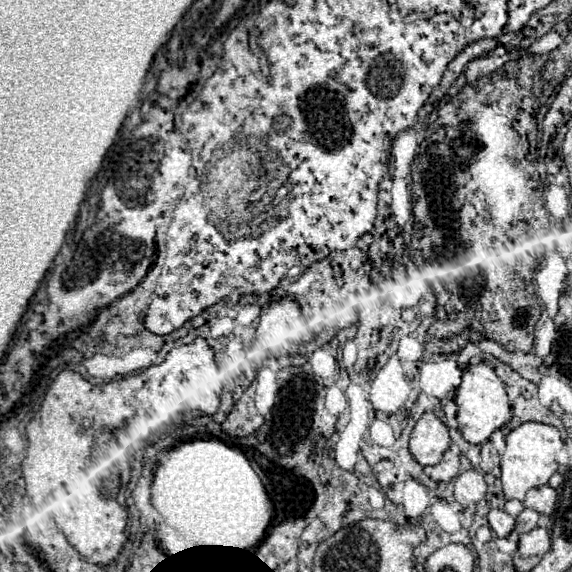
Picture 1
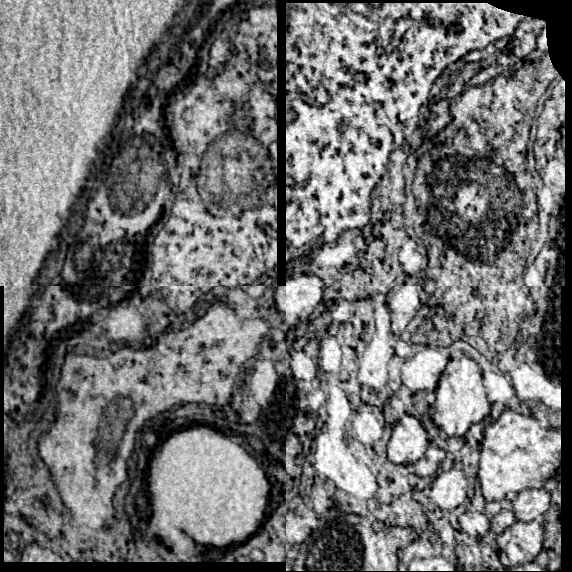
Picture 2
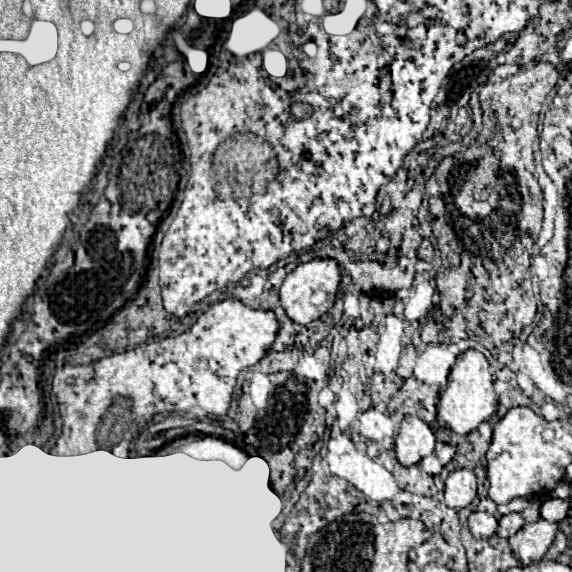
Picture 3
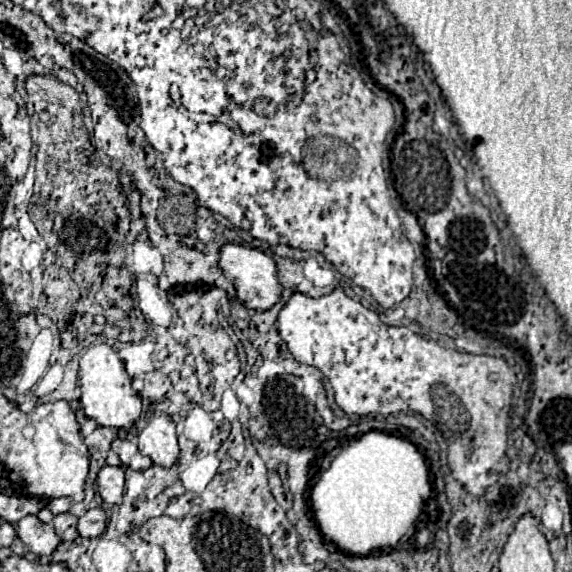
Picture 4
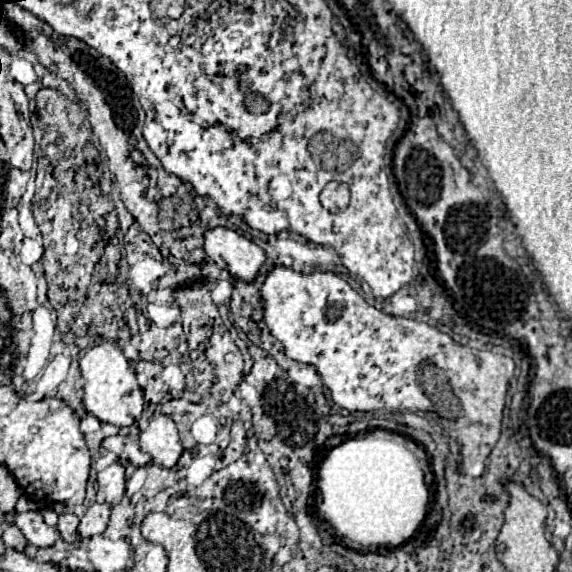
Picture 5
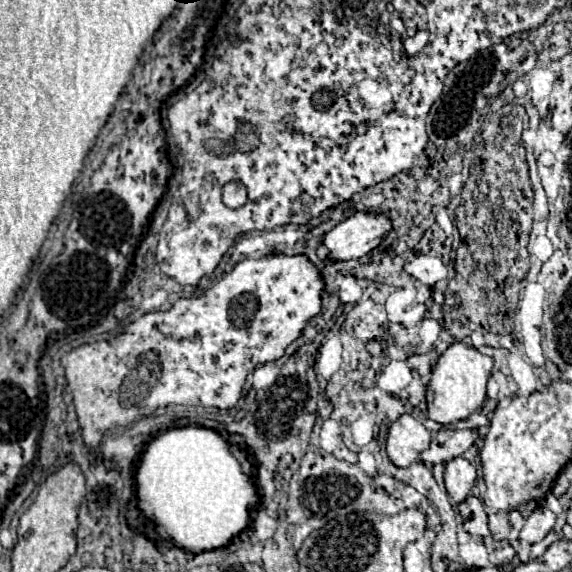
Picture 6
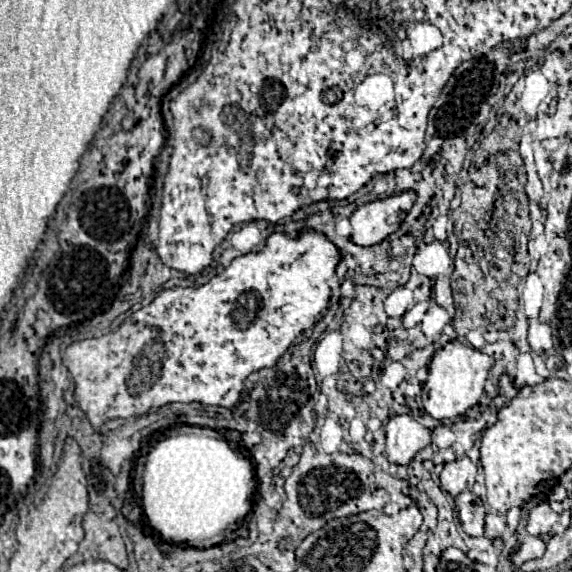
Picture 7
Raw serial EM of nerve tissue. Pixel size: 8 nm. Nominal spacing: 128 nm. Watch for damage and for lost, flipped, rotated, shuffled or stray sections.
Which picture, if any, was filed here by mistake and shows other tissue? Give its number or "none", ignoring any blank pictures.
none

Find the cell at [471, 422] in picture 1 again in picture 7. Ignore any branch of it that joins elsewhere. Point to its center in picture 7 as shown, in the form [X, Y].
[456, 380]

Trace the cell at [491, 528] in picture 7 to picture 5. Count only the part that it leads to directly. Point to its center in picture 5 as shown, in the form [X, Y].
[67, 526]

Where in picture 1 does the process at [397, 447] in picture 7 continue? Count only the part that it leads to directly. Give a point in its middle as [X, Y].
[430, 441]

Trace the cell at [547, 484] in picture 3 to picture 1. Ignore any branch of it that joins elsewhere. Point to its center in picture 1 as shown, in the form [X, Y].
[529, 462]

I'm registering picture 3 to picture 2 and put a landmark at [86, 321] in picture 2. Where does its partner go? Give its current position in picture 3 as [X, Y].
[83, 331]

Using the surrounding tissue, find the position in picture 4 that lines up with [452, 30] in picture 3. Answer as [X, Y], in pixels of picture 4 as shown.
[119, 30]

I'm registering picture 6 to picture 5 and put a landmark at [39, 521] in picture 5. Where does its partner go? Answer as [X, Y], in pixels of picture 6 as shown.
[532, 521]

